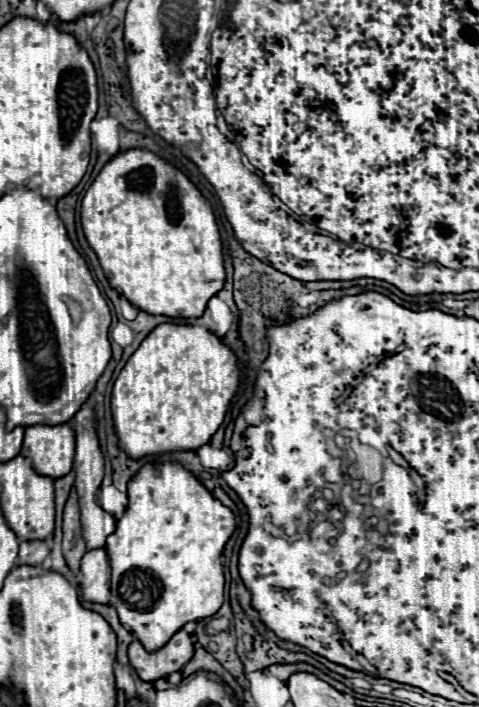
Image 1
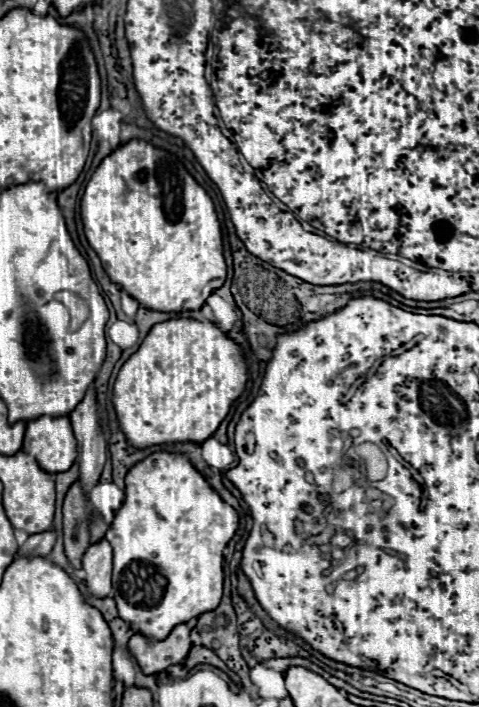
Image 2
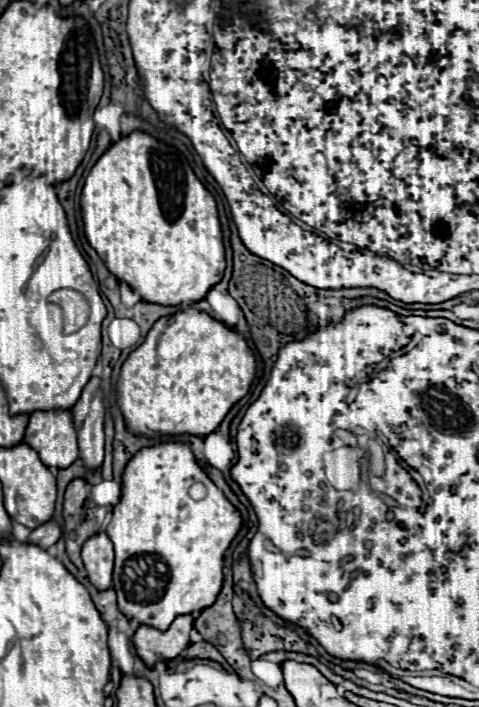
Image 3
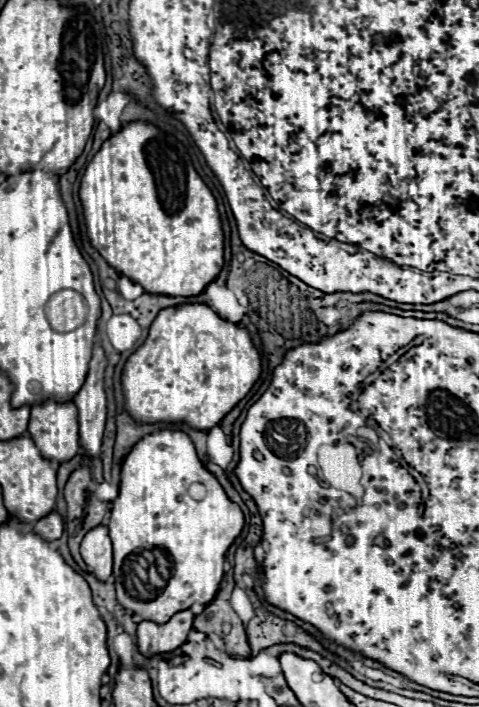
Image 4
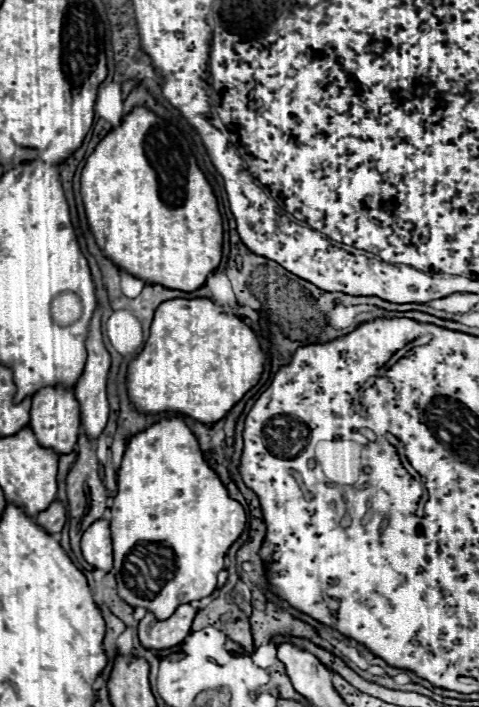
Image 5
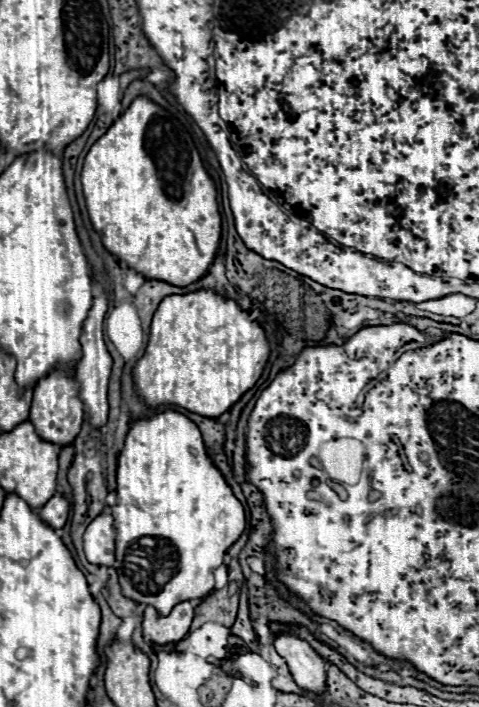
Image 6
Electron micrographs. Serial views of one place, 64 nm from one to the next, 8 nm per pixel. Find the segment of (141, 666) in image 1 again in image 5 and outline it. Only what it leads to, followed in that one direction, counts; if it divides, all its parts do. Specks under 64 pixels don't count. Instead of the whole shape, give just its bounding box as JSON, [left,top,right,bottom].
[138,604,196,650]

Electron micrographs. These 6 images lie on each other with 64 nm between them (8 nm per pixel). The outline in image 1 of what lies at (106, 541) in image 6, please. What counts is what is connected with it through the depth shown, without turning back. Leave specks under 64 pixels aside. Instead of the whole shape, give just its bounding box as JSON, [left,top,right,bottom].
[82,548,110,604]

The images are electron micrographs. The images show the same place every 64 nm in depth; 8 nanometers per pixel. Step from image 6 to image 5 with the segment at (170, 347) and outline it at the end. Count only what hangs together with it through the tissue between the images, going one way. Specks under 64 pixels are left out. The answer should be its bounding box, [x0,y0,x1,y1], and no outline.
[126,298,264,426]

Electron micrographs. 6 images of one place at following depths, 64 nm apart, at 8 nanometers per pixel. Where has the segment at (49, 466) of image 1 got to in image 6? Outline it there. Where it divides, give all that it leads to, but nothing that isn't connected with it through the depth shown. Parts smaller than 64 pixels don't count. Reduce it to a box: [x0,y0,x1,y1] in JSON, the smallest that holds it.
[30,372,84,448]

